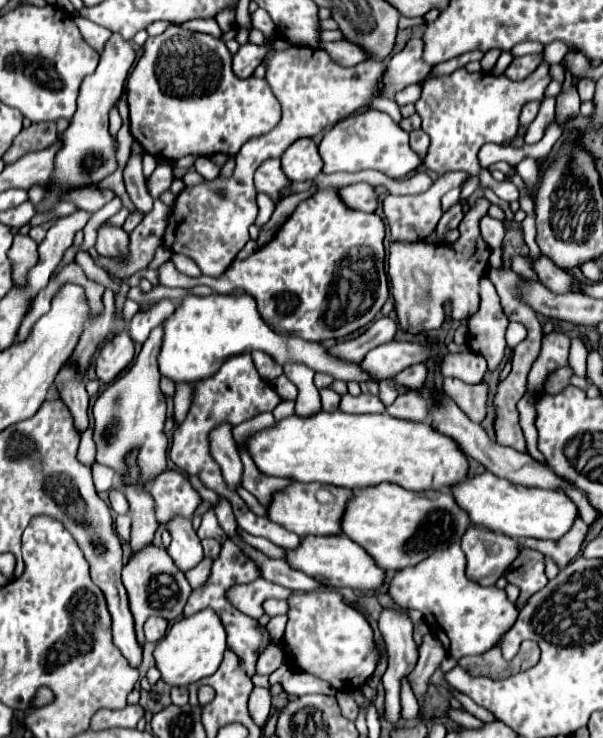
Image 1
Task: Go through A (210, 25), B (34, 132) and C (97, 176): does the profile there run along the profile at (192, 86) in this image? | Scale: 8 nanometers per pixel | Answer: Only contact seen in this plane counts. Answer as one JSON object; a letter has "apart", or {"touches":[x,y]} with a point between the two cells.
{"A":{"touches":[200,32]},"B":"apart","C":{"touches":[126,79]}}

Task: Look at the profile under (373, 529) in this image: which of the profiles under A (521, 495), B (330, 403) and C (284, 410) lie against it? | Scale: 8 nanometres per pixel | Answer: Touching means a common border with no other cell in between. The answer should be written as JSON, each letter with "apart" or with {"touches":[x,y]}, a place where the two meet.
{"A":{"touches":[460,507]},"B":"apart","C":"apart"}

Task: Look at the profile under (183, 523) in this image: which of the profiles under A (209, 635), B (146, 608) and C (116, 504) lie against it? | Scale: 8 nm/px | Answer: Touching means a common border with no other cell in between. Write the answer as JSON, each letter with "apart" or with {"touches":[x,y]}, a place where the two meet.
{"A":"apart","B":{"touches":[174,561]},"C":"apart"}

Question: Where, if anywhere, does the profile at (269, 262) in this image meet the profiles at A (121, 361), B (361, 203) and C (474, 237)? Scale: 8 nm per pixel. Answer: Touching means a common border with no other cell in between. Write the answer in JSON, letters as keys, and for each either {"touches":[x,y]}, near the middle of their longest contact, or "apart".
{"A":"apart","B":{"touches":[351,209]},"C":{"touches":[388,282]}}

